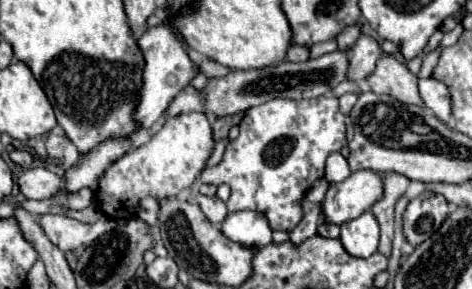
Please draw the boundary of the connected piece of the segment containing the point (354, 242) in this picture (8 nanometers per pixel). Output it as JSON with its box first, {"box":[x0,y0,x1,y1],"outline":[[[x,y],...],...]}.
{"box":[341,212,379,258],"outline":[[[365,212],[355,220],[341,226],[341,242],[351,256],[367,258],[377,252],[379,244],[379,224],[373,212]]]}

